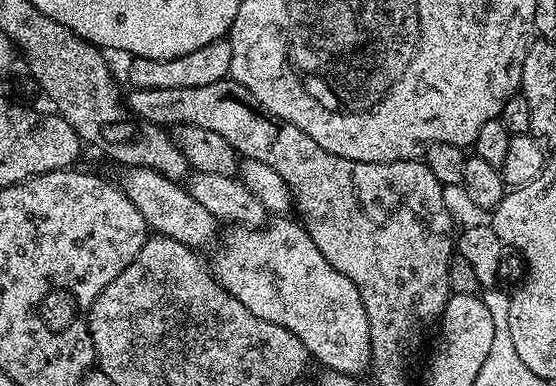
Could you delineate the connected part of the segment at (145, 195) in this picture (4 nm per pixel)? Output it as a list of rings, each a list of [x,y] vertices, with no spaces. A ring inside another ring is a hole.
[[[126,168],[123,173],[122,180],[120,179],[122,192],[132,202],[132,206],[136,206],[136,210],[140,210],[147,229],[153,230],[160,236],[176,238],[176,242],[195,250],[202,250],[205,244],[212,243],[214,239],[215,243],[219,239],[220,221],[212,214],[208,214],[208,210],[204,210],[204,206],[200,206],[200,202],[196,202],[196,198],[192,198],[190,191],[183,187],[179,181],[164,178],[164,174],[147,168]]]

